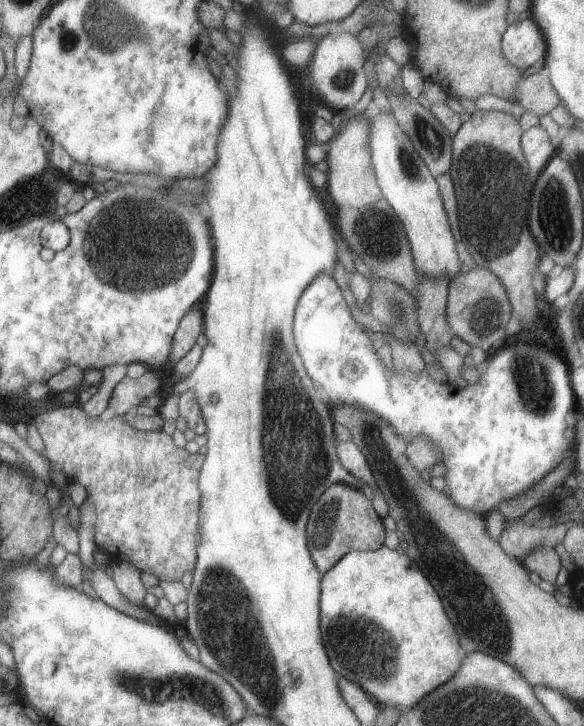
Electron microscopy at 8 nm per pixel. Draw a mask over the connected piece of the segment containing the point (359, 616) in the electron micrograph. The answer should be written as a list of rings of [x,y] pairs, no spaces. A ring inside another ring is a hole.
[[[382,545],[375,551],[352,551],[345,554],[328,572],[323,574],[321,580],[321,599],[320,599],[320,622],[322,640],[326,644],[326,652],[330,658],[330,664],[337,674],[346,680],[358,683],[366,694],[376,698],[382,706],[398,706],[402,710],[412,708],[422,696],[450,680],[462,664],[463,651],[459,642],[459,636],[452,622],[448,620],[444,608],[442,608],[442,599],[436,594],[436,589],[430,584],[430,581],[424,576],[424,573],[417,567],[414,560],[407,553],[398,553],[396,549],[390,549]]]

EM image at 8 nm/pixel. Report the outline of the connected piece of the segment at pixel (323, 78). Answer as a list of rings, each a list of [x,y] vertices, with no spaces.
[[[329,33],[322,37],[316,50],[312,62],[312,80],[316,84],[320,100],[332,112],[347,112],[352,110],[358,100],[364,96],[368,88],[368,77],[364,65],[366,63],[364,48],[360,44],[357,36],[345,33]]]

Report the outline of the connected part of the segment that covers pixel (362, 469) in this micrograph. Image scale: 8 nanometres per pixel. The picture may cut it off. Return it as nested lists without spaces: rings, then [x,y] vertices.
[[[351,439],[346,442],[337,443],[336,452],[340,459],[340,464],[342,464],[352,476],[368,484],[372,490],[376,490],[376,492],[380,490],[365,454],[356,446],[355,441]]]

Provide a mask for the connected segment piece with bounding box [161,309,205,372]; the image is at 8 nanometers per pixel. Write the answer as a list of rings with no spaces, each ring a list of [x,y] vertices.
[[[191,309],[182,318],[174,336],[170,360],[161,372],[165,372],[166,369],[174,369],[176,362],[180,361],[197,344],[197,337],[203,333],[204,322],[203,312],[196,309]]]

